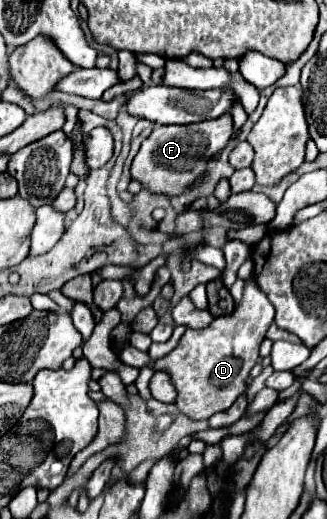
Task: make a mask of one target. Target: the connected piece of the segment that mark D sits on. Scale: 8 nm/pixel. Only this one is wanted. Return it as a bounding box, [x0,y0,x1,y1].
[154,279,274,421]

